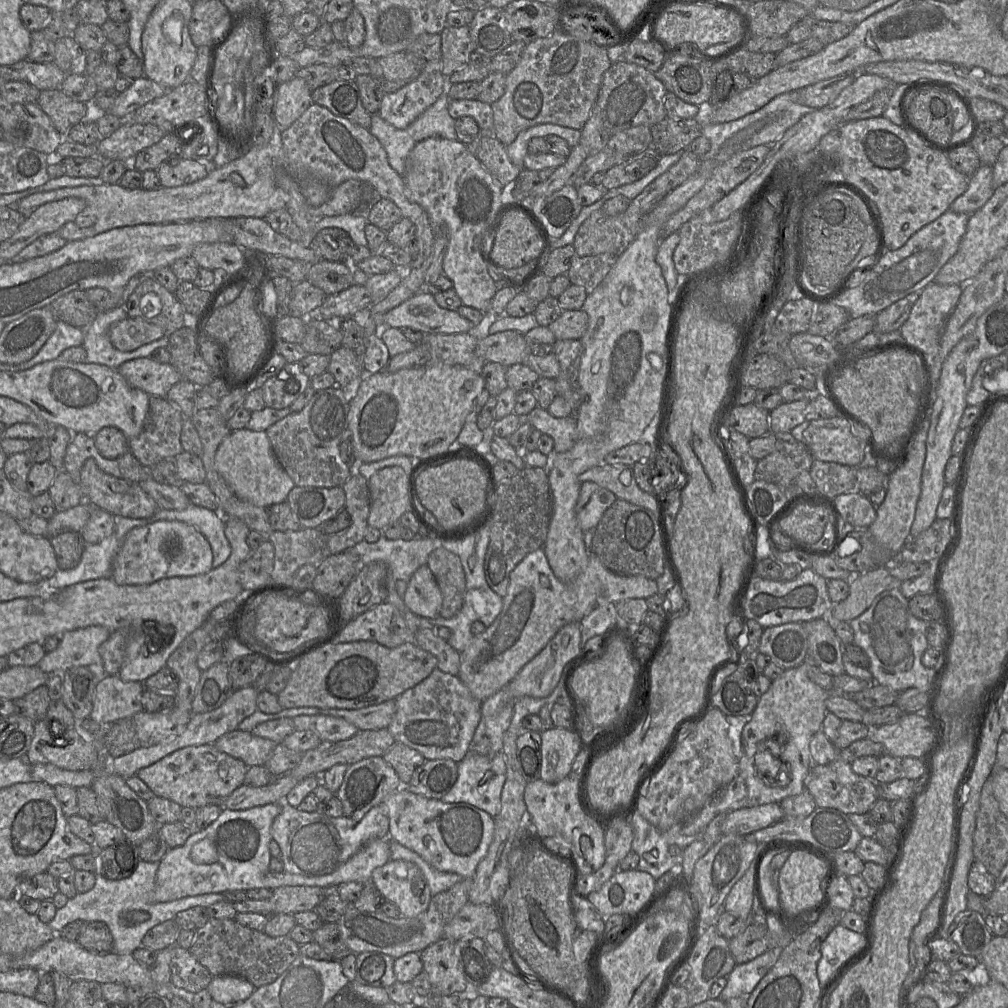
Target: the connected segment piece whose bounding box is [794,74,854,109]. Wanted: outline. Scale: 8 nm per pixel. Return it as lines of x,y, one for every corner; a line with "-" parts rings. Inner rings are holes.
843,74
794,91
799,92
799,104
818,109
833,102
853,81
853,74

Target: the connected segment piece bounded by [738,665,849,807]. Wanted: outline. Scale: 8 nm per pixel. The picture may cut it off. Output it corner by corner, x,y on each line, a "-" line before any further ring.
804,665
786,669
778,678
771,680
769,689
758,699
751,720
742,730
743,756
739,759
739,773
746,784
748,807
780,803
784,798
799,795
814,765
810,754
810,741
821,728
827,714
826,700
830,696
849,698
840,689
824,690
807,676

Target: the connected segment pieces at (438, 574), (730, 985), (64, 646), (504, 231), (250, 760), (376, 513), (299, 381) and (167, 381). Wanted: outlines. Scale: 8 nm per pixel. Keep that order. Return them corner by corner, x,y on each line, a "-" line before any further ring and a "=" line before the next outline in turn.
444,547
433,550
427,561
441,590
443,603
440,616
454,617
462,608
466,590
466,576
460,558
=
772,948
749,962
736,964
731,973
726,976
728,982
719,999
723,1001
734,997
746,999
775,965
782,950
783,948
=
89,626
65,632
58,647
46,653
38,667
46,674
61,674
68,669
84,666
102,671
99,647
111,635
103,626
=
511,210
503,218
495,234
491,250
492,262
505,268
516,268
534,261
536,264
545,248
539,227
522,211
=
234,730
222,735
218,738
214,745
218,750
229,754
230,756
243,761
248,767
263,766
271,756
276,743
259,736
254,735
249,731
=
391,466
377,471
368,479
370,493
368,525
370,527
384,530
399,521
404,513
411,512
411,490
408,478
408,475
401,467
=
286,363
277,375
264,382
262,390
265,405
273,409
290,407
310,386
310,380
300,363
=
150,357
127,361
117,371
130,386
150,397
166,397
169,389
183,379
171,363
159,363

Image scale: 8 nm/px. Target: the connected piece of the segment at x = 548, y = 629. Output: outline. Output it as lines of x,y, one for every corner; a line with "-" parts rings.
543,548
529,553
510,574
503,607
495,621
486,630
473,636
468,647
461,653
461,664
457,677
469,689
474,698
483,702
505,686
531,661
556,633
565,625
580,622
597,606
599,598
607,598
617,604
633,598
647,599
658,593
656,580
641,575
623,576
610,571
601,560
590,553
588,564
575,580
563,582
553,573

